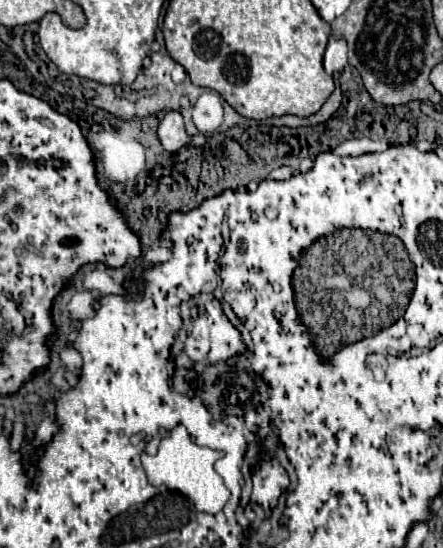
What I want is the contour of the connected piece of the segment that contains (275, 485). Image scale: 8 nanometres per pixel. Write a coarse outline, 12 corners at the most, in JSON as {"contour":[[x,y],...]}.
{"contour":[[276,460],[254,470],[252,500],[270,512],[286,490],[286,470]]}

